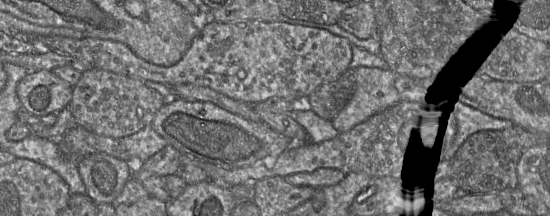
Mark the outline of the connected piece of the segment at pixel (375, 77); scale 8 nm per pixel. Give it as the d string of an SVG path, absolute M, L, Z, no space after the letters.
M362 66L352 69L352 74L356 90L345 107L332 120L339 133L353 129L401 100L394 83L397 75L390 69Z

